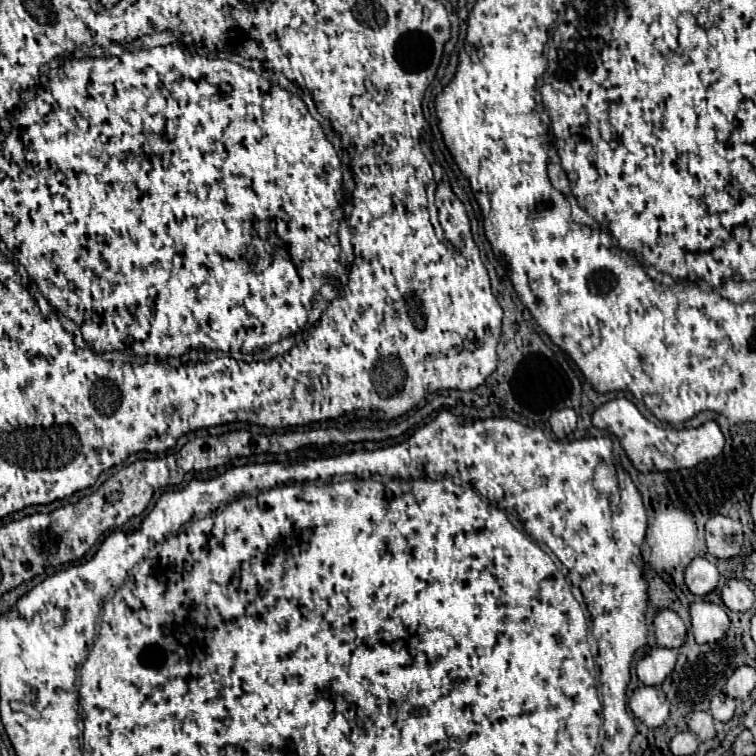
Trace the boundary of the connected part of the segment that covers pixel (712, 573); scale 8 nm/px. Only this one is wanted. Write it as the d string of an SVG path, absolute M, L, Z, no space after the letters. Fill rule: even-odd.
M694 558L684 572L686 586L694 596L706 596L718 586L718 568L706 558Z

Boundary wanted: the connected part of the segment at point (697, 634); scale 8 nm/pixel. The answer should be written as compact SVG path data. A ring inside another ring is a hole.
M696 600L690 604L690 618L694 638L700 644L720 640L730 626L730 618L726 616L726 612L718 604L706 600Z

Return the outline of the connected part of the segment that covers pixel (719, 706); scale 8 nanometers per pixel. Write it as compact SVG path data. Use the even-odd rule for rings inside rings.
M716 694L710 700L710 712L720 722L728 722L734 716L734 710L736 710L736 700L728 698L726 694Z

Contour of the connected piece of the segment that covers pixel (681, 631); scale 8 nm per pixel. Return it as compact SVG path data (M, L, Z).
M662 608L654 616L654 634L656 634L658 646L678 648L686 638L686 628L678 612L670 608Z

